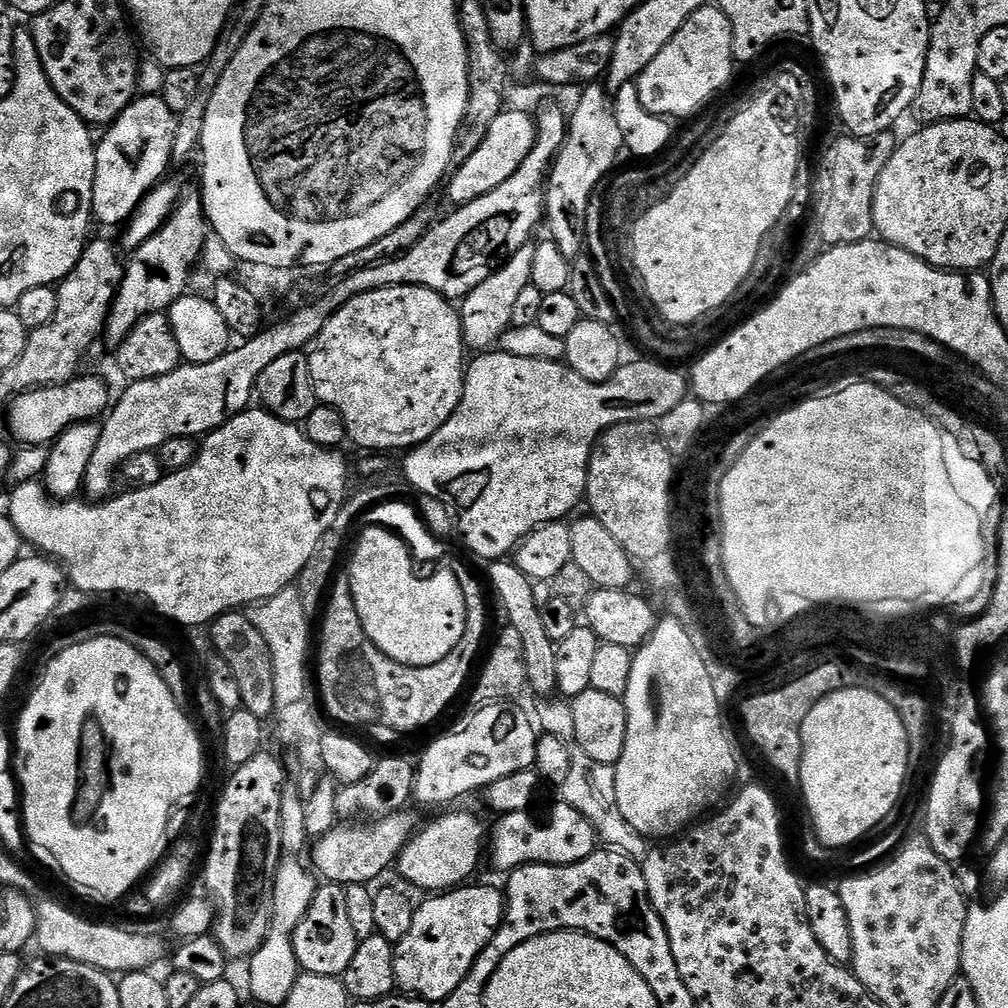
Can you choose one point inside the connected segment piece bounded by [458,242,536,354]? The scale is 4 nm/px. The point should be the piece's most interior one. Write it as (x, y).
(488, 311)

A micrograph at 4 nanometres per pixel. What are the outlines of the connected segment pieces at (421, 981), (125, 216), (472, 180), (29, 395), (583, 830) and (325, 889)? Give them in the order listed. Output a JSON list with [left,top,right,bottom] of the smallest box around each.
[[392,883,504,1002],[92,95,178,225],[447,111,536,205],[7,375,110,446],[490,802,598,874],[292,882,358,977]]

